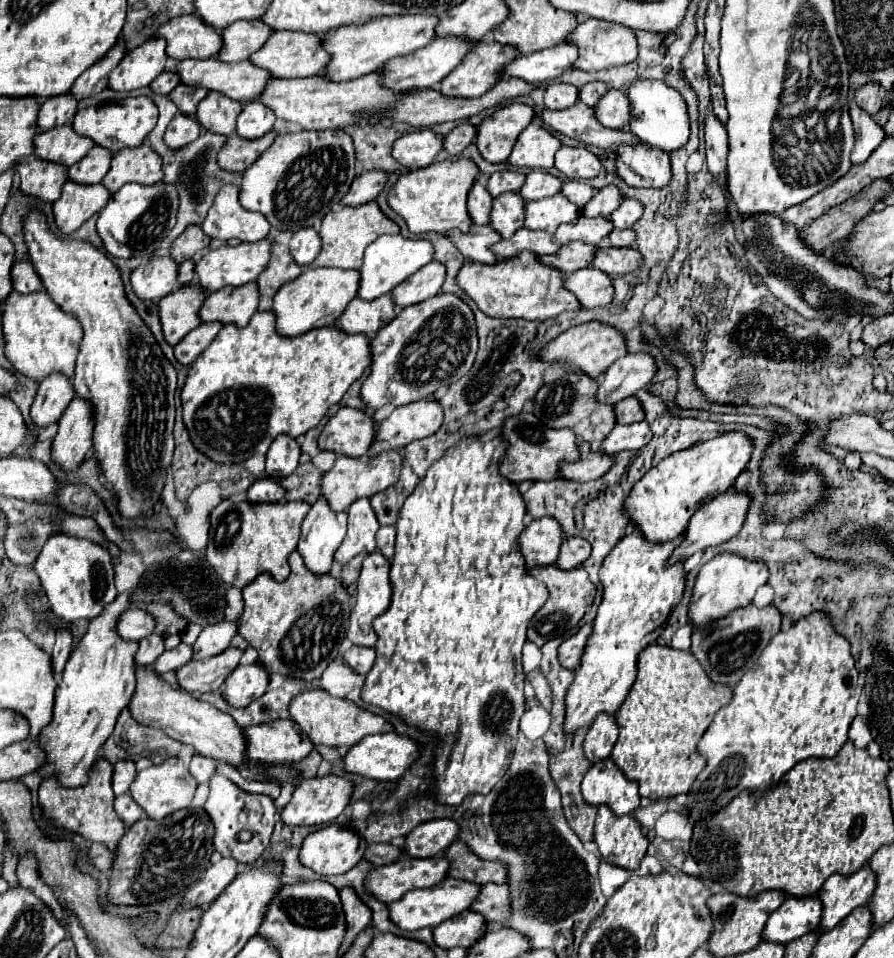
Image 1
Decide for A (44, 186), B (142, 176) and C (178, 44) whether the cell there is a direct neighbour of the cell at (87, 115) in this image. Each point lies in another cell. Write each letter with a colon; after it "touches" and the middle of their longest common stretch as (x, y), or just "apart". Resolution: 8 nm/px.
A: apart
B: touches (130, 147)
C: apart

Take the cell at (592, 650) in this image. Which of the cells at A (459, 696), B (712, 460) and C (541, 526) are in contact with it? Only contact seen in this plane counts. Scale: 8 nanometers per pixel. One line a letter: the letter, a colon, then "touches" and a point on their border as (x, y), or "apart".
A: apart
B: touches (656, 541)
C: apart

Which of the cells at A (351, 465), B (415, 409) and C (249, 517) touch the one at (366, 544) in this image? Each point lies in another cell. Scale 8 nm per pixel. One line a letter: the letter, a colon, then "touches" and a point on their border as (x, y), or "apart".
A: touches (357, 499)
B: apart
C: apart

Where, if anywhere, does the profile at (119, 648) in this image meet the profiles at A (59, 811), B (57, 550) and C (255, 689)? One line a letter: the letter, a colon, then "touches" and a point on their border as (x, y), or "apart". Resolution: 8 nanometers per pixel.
A: touches (76, 786)
B: touches (104, 606)
C: apart

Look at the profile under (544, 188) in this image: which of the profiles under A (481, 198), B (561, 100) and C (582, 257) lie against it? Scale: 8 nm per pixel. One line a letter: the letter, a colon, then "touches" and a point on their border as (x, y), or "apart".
A: apart
B: apart
C: apart

